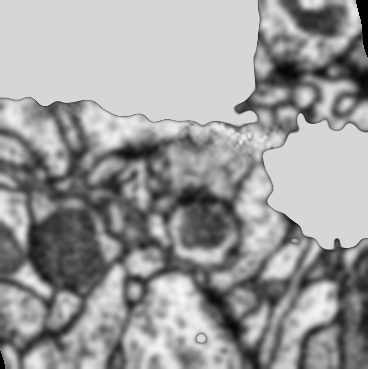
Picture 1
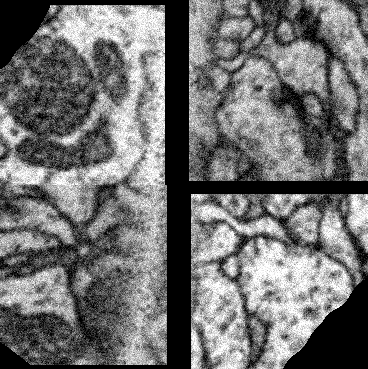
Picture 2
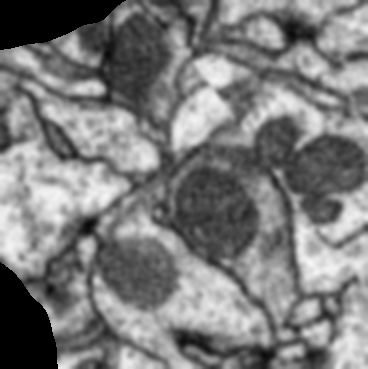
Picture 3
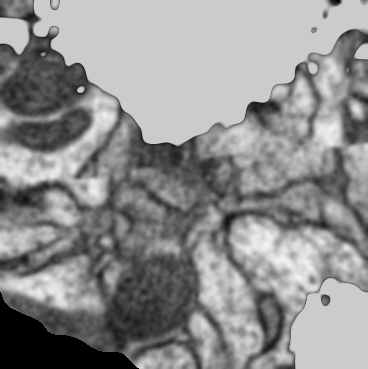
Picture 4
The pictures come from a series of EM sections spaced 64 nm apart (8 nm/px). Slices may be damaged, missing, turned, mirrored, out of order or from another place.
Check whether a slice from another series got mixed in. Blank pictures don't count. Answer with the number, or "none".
none

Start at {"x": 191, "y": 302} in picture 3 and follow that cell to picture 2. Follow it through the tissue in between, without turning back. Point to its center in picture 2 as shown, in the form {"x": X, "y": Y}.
{"x": 255, "y": 117}

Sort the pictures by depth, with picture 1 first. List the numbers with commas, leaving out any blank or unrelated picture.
1, 2, 4, 3

